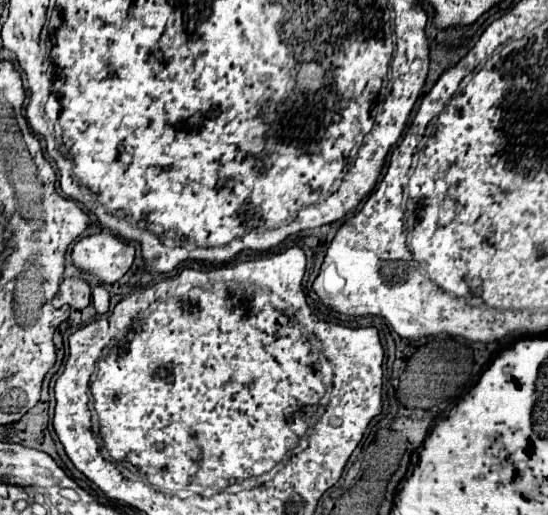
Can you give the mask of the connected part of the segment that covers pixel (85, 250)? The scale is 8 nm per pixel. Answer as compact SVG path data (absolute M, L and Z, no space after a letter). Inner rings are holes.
M108 230L82 238L74 250L72 260L82 274L92 274L106 284L118 282L134 262L134 246L122 242Z

